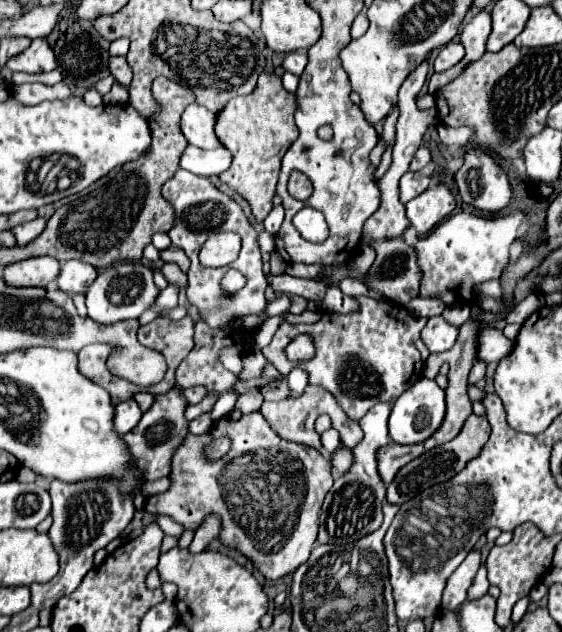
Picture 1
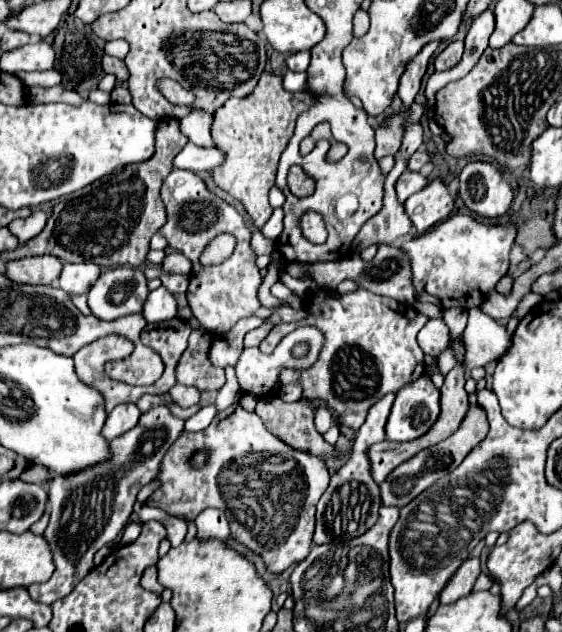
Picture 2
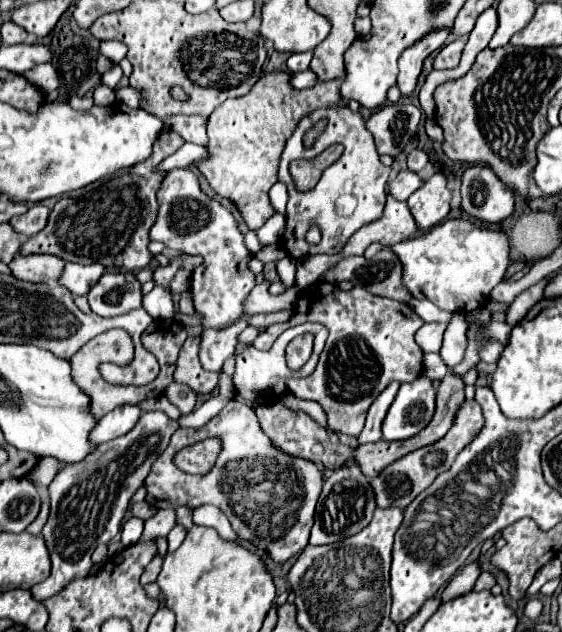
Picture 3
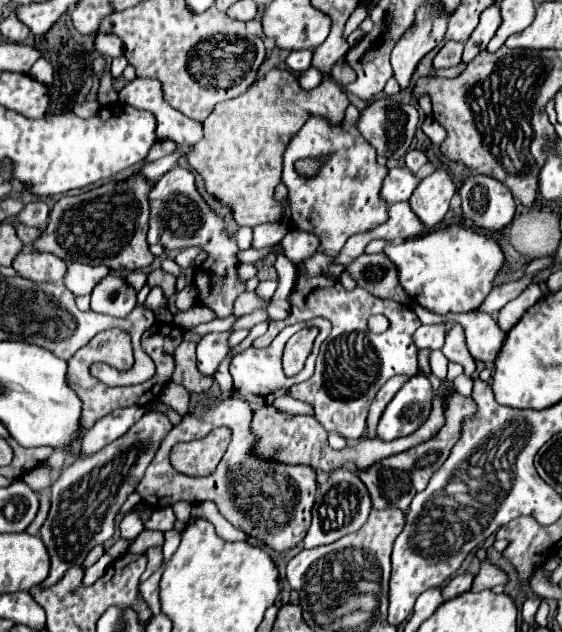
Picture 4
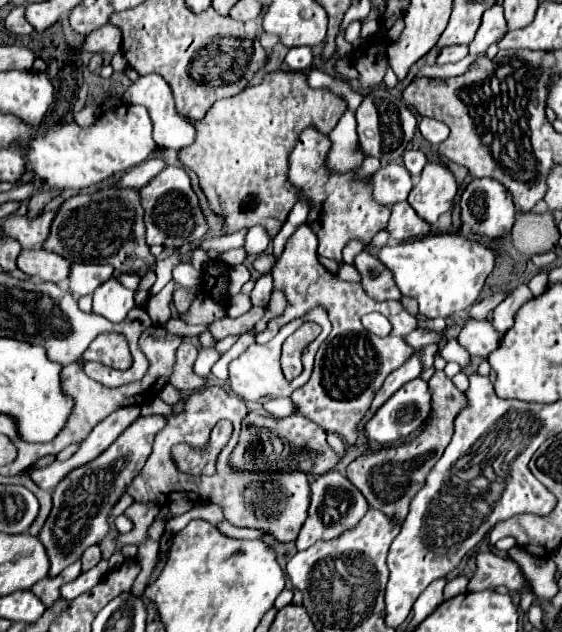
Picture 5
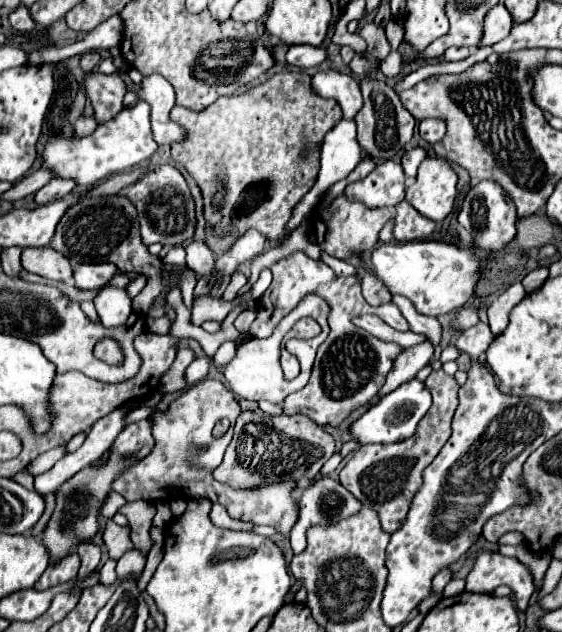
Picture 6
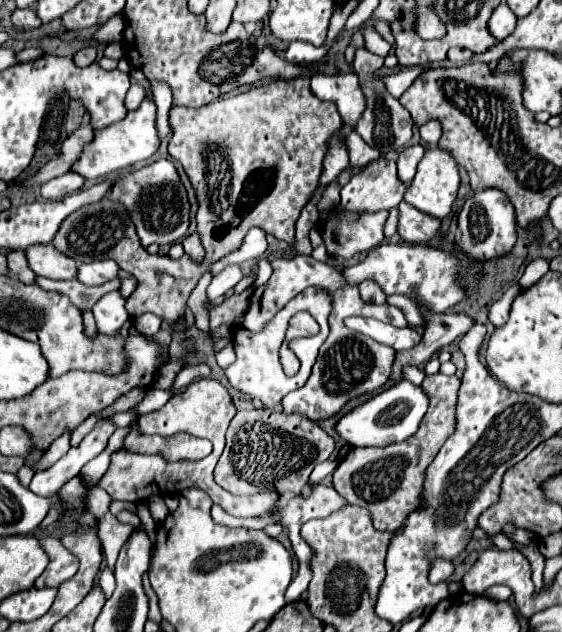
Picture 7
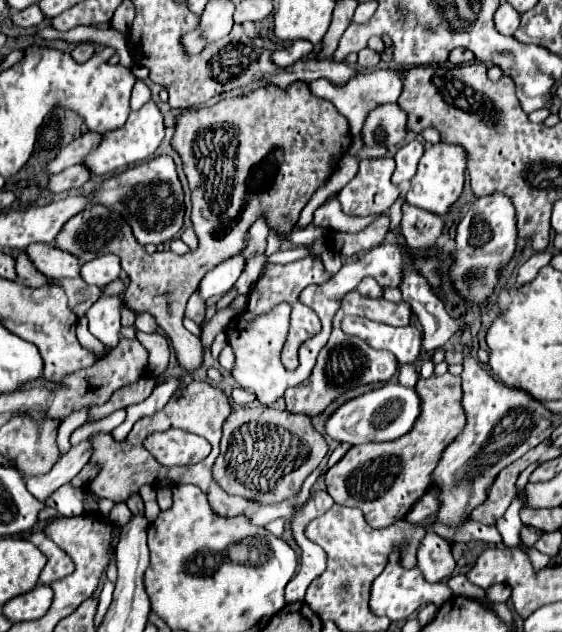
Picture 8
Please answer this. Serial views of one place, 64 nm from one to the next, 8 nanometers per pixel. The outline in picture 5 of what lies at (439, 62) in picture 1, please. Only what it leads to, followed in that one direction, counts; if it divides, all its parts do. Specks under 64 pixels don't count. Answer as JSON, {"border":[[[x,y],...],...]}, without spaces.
{"border":[[[446,46],[444,50],[440,50],[440,56],[438,56],[438,60],[436,60],[436,64],[448,64],[448,62],[458,62],[458,60],[462,60],[464,56],[468,54],[468,48],[466,46]]]}

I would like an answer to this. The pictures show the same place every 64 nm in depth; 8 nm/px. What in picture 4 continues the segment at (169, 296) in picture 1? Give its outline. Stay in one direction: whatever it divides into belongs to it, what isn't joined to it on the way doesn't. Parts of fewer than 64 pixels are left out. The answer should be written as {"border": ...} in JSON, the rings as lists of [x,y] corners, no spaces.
{"border":[[[154,287],[151,288],[144,305],[153,312],[160,312],[162,308],[168,308],[168,298],[163,295],[161,288]]]}

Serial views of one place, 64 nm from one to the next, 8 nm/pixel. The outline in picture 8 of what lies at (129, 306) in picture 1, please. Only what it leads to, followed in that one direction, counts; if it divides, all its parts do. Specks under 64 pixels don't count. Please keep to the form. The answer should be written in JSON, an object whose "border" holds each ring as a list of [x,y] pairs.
{"border":[[[102,296],[86,314],[90,320],[90,332],[110,348],[116,348],[120,342],[120,308],[120,296]]]}

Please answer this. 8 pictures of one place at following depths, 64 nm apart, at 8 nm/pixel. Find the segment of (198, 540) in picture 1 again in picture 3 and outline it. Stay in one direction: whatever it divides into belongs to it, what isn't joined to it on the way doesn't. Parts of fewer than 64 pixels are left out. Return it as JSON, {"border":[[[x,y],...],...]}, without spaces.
{"border":[[[200,506],[194,510],[194,524],[198,526],[208,526],[208,528],[214,528],[218,532],[220,538],[226,538],[226,540],[236,540],[236,532],[232,530],[228,518],[224,516],[224,512],[220,512],[218,506]]]}

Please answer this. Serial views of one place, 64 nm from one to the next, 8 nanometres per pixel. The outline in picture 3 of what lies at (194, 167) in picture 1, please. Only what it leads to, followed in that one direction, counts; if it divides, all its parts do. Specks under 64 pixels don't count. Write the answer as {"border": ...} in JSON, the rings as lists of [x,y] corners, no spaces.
{"border":[[[186,142],[178,152],[174,152],[168,160],[164,160],[160,164],[160,168],[164,172],[170,172],[174,168],[194,168],[198,162],[202,162],[206,158],[208,158],[208,150],[204,146],[196,146],[196,144]]]}

